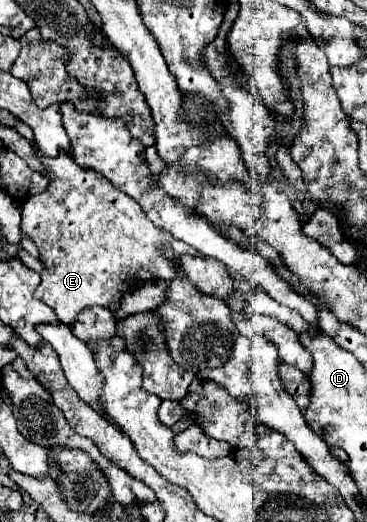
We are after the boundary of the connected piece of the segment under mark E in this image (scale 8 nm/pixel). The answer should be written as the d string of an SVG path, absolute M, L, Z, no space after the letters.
M65 150L57 158L45 158L41 152L37 156L51 176L51 182L43 194L31 196L21 206L21 230L35 242L43 264L35 298L53 308L63 324L73 324L85 308L109 308L117 304L127 286L139 280L173 278L175 264L163 256L163 244L173 246L177 262L183 254L197 254L191 246L153 226L133 198L121 194L101 174L77 166Z

